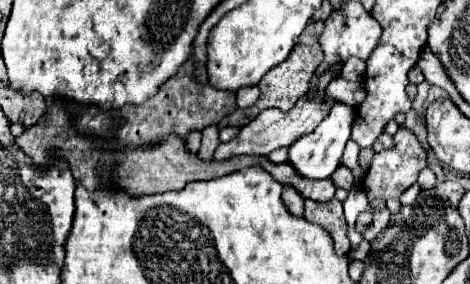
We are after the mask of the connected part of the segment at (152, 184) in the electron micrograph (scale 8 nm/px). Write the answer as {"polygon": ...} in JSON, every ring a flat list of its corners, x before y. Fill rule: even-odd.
{"polygon":[[56,101,50,107,46,121,42,125,36,125,36,127,28,129,26,133,22,133,20,137,16,137,16,143,32,159,36,169,44,169,48,165,50,153,54,153,54,157,68,161,68,167,70,167,76,183,84,185,86,189,100,189,102,185,110,185,110,187,116,187,116,189,130,193,132,197,156,195,156,193,164,193,164,191,182,191,186,187,186,183,190,183,190,181,208,181,208,179,216,179,216,177,240,171,242,167,256,167,256,165,266,169,266,173,270,173,278,183,292,185,294,189,298,189,298,193,304,199,326,203,336,193,336,187,330,179,308,181,308,179,300,177,294,171,294,167,290,167,288,163,274,165,266,157,240,155,240,157,226,159,226,161,204,163,200,157,190,155,186,151,186,143,180,141,180,137,168,137,162,145,154,145,154,147,146,147,146,149,120,149,116,153,98,151,98,149,92,149,90,139,84,139,84,137,74,133,70,115,66,109,62,109,60,101]]}

